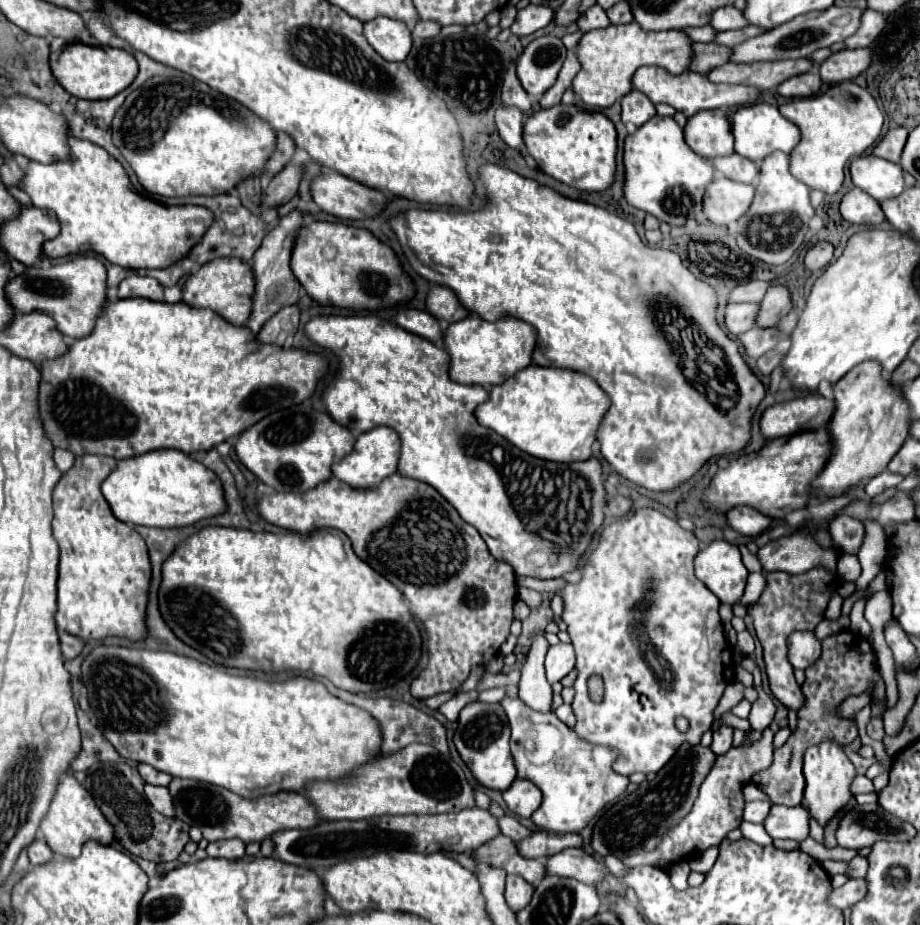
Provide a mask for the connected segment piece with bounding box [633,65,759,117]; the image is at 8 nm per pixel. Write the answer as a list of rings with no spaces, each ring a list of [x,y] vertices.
[[[641,67],[633,75],[633,89],[645,93],[655,105],[657,103],[667,103],[673,109],[685,113],[685,117],[693,117],[695,113],[703,109],[727,109],[727,107],[741,107],[757,101],[759,91],[749,85],[725,85],[725,83],[711,83],[705,75],[685,71],[681,75],[671,75],[665,73],[661,67]]]

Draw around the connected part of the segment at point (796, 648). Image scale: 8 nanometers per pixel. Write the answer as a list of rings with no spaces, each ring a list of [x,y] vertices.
[[[795,631],[789,637],[789,659],[795,669],[807,669],[821,655],[821,643],[809,631]]]

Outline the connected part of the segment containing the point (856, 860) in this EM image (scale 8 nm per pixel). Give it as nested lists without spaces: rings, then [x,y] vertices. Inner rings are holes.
[[[857,855],[857,857],[853,857],[853,859],[847,863],[845,875],[847,875],[849,879],[863,879],[865,873],[867,873],[867,859],[865,859],[865,857]]]

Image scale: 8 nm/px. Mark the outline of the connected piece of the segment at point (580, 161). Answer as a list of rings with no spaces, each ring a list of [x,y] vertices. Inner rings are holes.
[[[559,103],[551,109],[533,113],[525,121],[523,139],[529,155],[537,161],[539,169],[569,187],[597,193],[607,191],[615,183],[617,131],[603,113]]]

